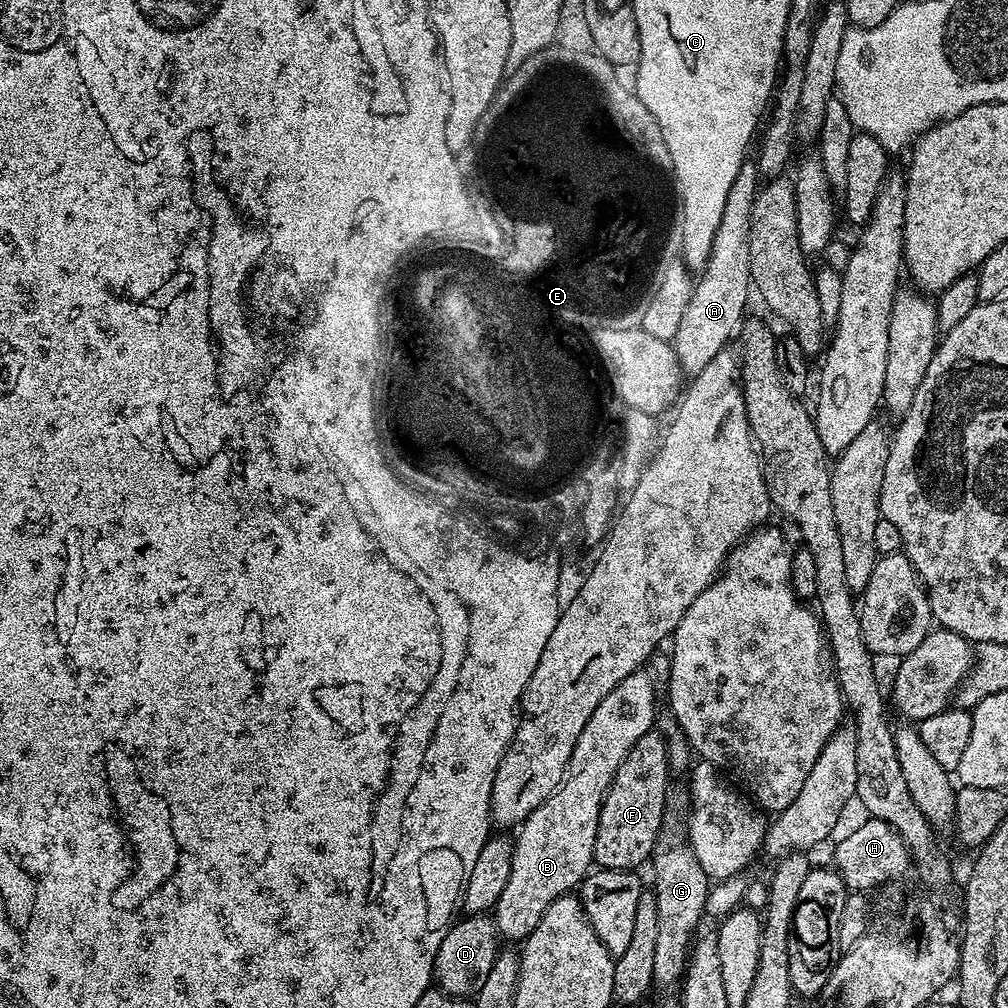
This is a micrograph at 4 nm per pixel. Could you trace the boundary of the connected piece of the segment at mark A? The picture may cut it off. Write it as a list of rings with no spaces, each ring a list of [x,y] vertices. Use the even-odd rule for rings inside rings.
[[[745,162],[738,170],[738,176],[734,178],[734,186],[730,186],[730,194],[727,195],[725,209],[722,214],[722,222],[719,223],[715,232],[714,242],[711,246],[711,254],[708,256],[707,265],[701,269],[700,277],[695,281],[686,311],[682,314],[681,323],[672,341],[676,357],[681,366],[681,371],[688,376],[701,372],[715,354],[725,349],[728,338],[743,321],[743,314],[748,302],[749,294],[752,294],[750,272],[750,214],[753,212],[753,200],[756,193],[762,187],[762,176],[757,165]]]

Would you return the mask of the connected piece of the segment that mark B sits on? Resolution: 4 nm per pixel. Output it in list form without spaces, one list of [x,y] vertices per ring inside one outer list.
[[[638,671],[633,676],[628,676],[602,702],[598,702],[598,710],[590,714],[590,722],[586,722],[582,734],[578,734],[578,742],[574,746],[574,754],[570,754],[568,769],[564,772],[564,781],[519,825],[514,836],[512,846],[512,861],[510,862],[510,878],[502,895],[498,897],[494,909],[496,931],[508,942],[522,942],[542,922],[542,914],[546,914],[546,906],[554,902],[559,896],[569,895],[573,890],[579,889],[584,883],[594,864],[594,838],[598,834],[598,814],[602,810],[602,802],[606,798],[609,786],[614,782],[614,774],[618,766],[622,766],[622,758],[646,733],[653,731],[658,720],[656,712],[656,688],[652,685],[653,677],[644,676],[643,671]]]

